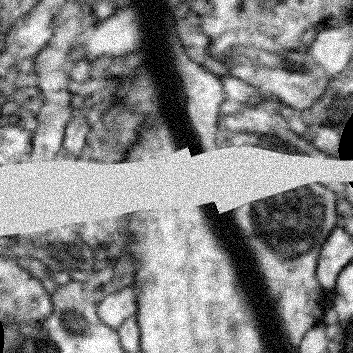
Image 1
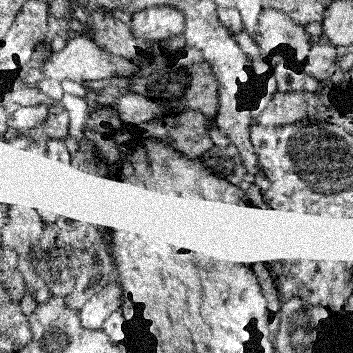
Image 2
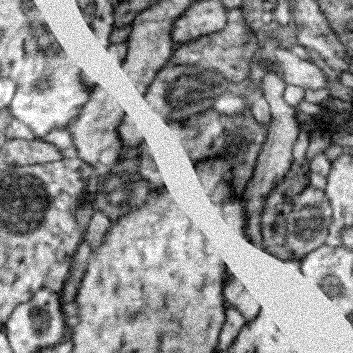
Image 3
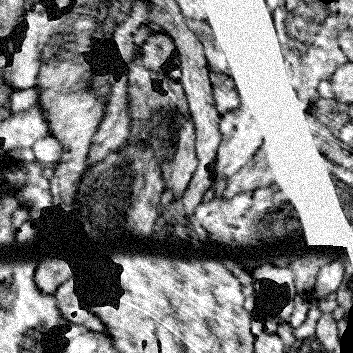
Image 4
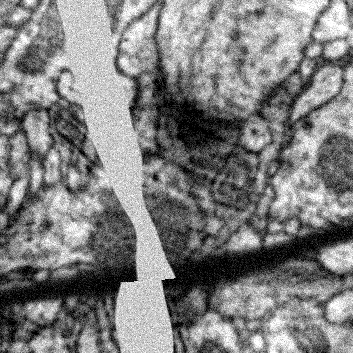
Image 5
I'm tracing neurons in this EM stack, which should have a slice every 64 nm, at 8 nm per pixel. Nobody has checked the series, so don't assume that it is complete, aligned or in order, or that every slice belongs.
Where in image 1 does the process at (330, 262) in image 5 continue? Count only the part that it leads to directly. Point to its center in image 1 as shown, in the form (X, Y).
(334, 48)

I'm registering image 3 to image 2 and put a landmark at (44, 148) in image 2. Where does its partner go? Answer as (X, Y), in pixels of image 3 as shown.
(333, 152)

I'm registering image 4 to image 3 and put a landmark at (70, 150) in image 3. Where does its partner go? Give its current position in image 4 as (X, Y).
(216, 185)

